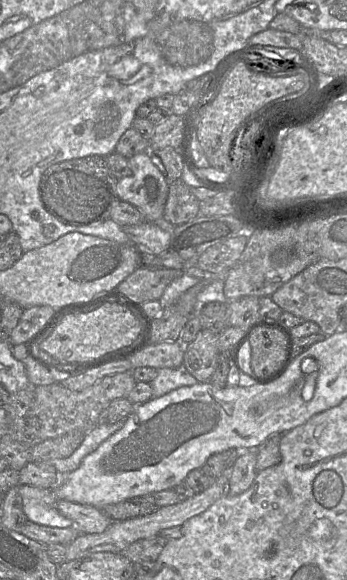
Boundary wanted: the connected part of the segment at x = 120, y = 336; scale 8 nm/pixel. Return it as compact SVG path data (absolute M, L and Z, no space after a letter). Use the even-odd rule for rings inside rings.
M107 303L90 313L67 316L37 346L53 360L83 364L132 343L139 330L139 320L126 307Z

